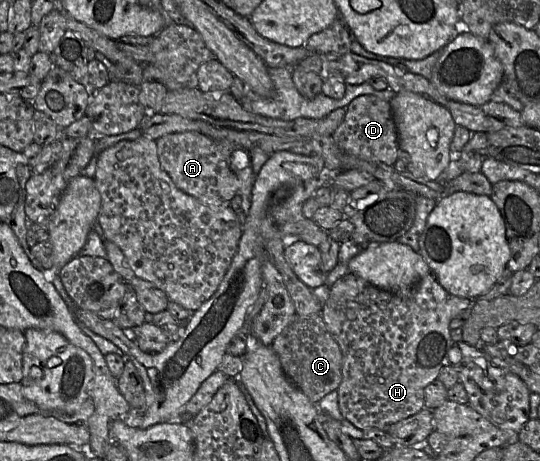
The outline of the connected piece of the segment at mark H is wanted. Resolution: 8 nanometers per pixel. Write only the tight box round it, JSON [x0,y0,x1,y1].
[321,273,473,432]

